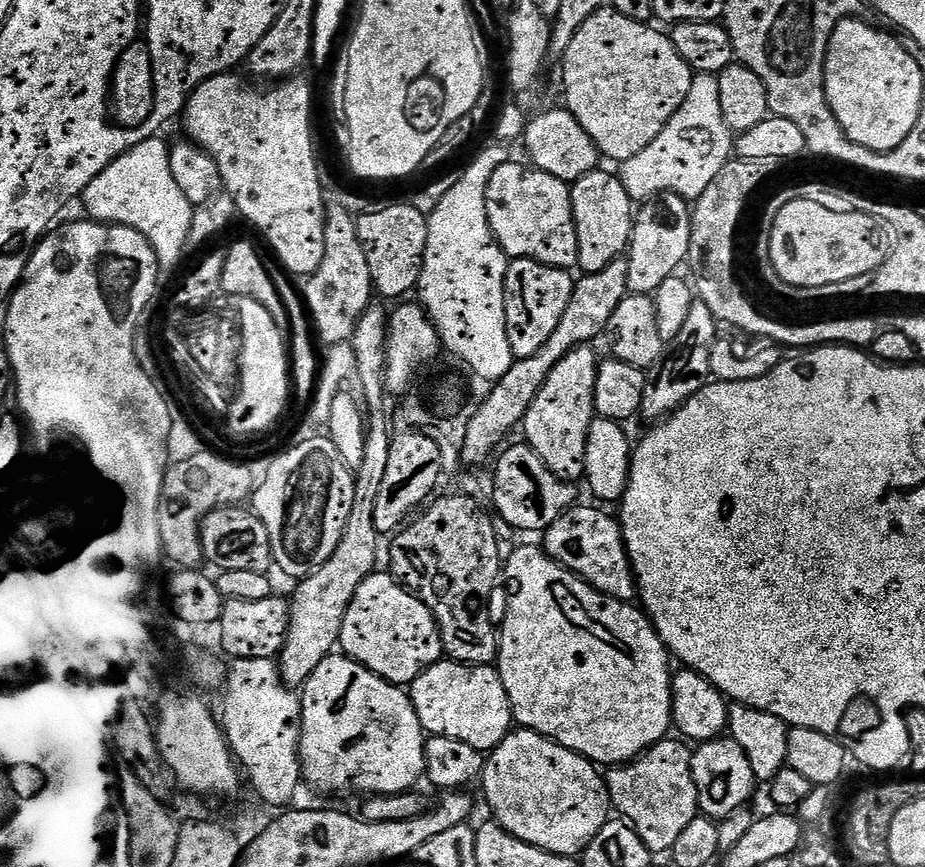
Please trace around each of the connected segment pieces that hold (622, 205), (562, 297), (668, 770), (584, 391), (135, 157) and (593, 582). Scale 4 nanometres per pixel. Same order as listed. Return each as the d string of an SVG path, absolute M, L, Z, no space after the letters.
M605 170L586 174L571 185L572 205L576 229L580 239L579 267L585 273L606 270L614 261L621 259L629 251L634 223L634 201L622 186L619 175L612 176Z
M513 259L509 263L507 293L511 303L521 304L528 315L512 314L508 318L510 342L517 358L525 360L541 352L558 330L558 324L562 322L562 316L566 314L566 308L572 301L572 291L576 289L576 280L572 275L569 269L555 268L537 260Z
M665 738L626 764L607 769L608 798L627 823L640 831L649 848L675 849L678 838L700 812L700 795L692 772L693 749L683 739Z
M581 346L564 356L544 383L542 390L524 415L522 432L525 432L526 442L543 458L552 473L561 480L576 482L576 479L585 475L588 462L588 435L592 430L593 422L598 418L596 410L596 384L599 382L601 357L596 357L595 347Z
M153 138L146 142L138 142L138 146L128 148L106 170L102 172L84 191L82 203L88 207L87 215L93 220L106 224L125 224L128 228L137 228L144 236L148 237L153 247L156 248L165 265L176 264L184 247L188 244L188 236L194 232L194 205L188 201L188 195L172 173L172 153L169 141Z
M574 506L554 526L543 533L542 547L559 560L564 567L587 581L592 588L619 600L635 601L638 596L637 573L624 543L624 530L615 515L603 507L580 508Z

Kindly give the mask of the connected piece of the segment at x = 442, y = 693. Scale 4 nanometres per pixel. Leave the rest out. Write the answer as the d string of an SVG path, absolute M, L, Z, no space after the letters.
M442 658L410 685L412 705L425 733L458 738L474 750L491 754L513 731L512 703L499 671L492 666L461 664Z

